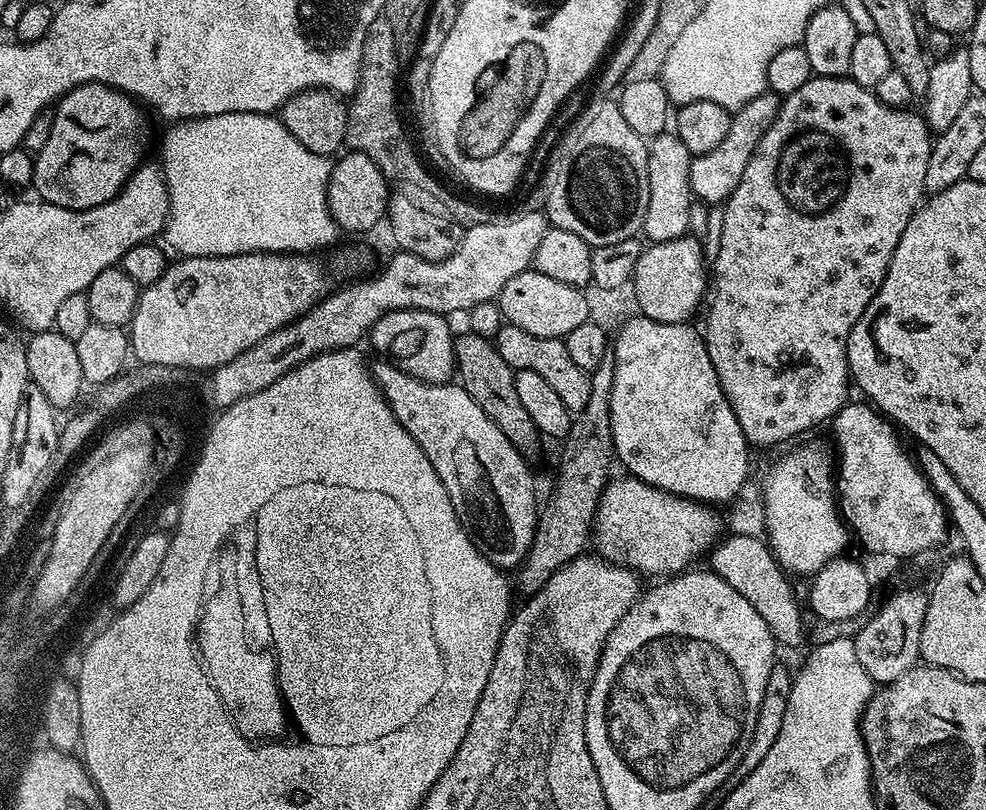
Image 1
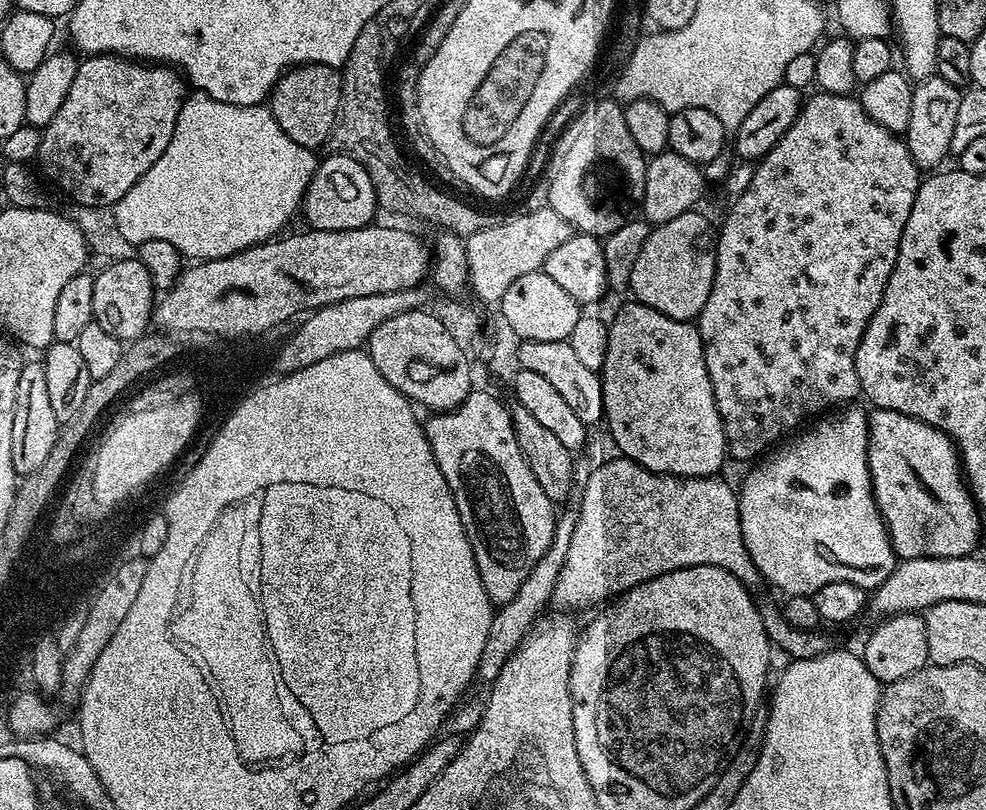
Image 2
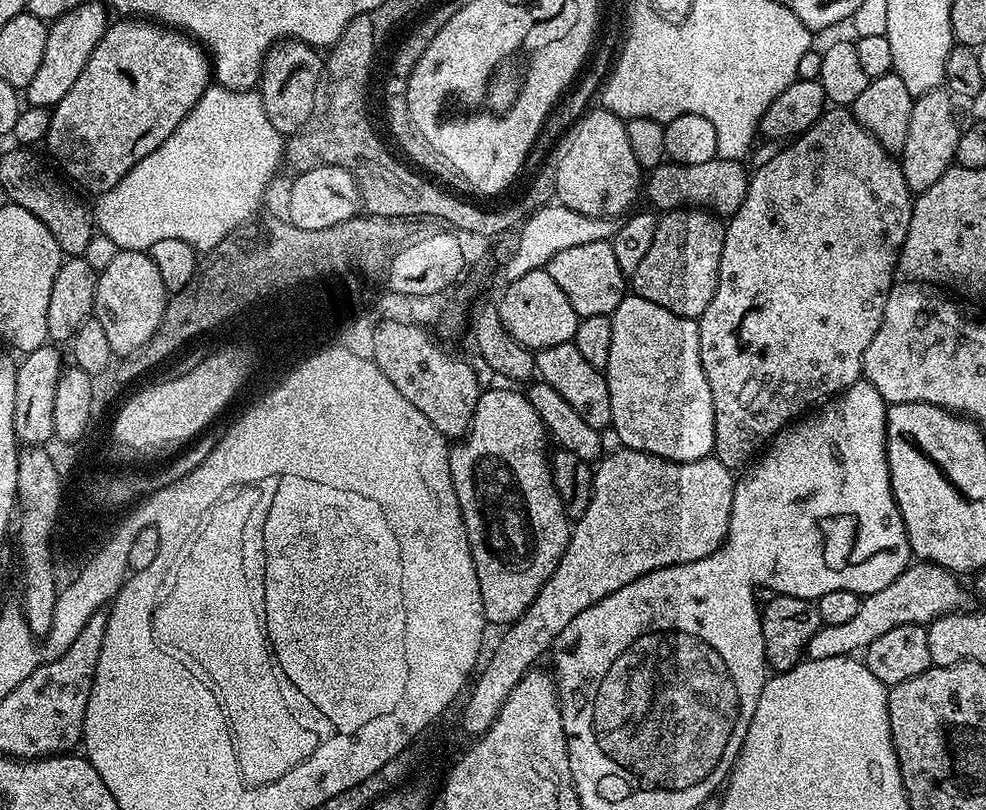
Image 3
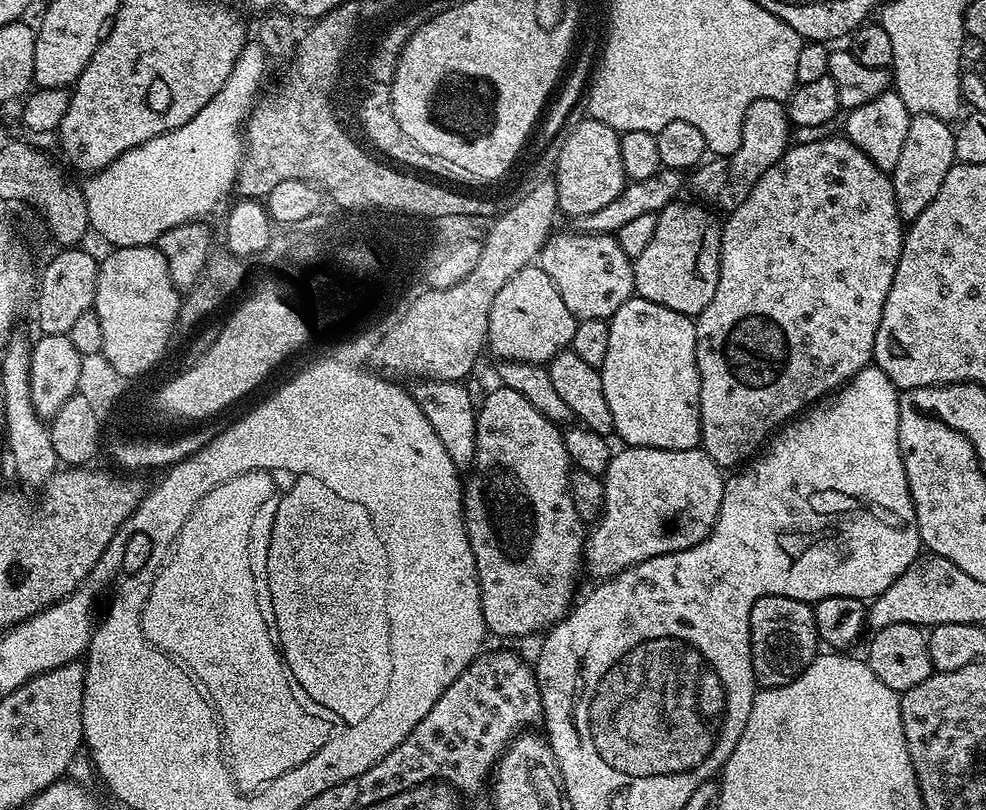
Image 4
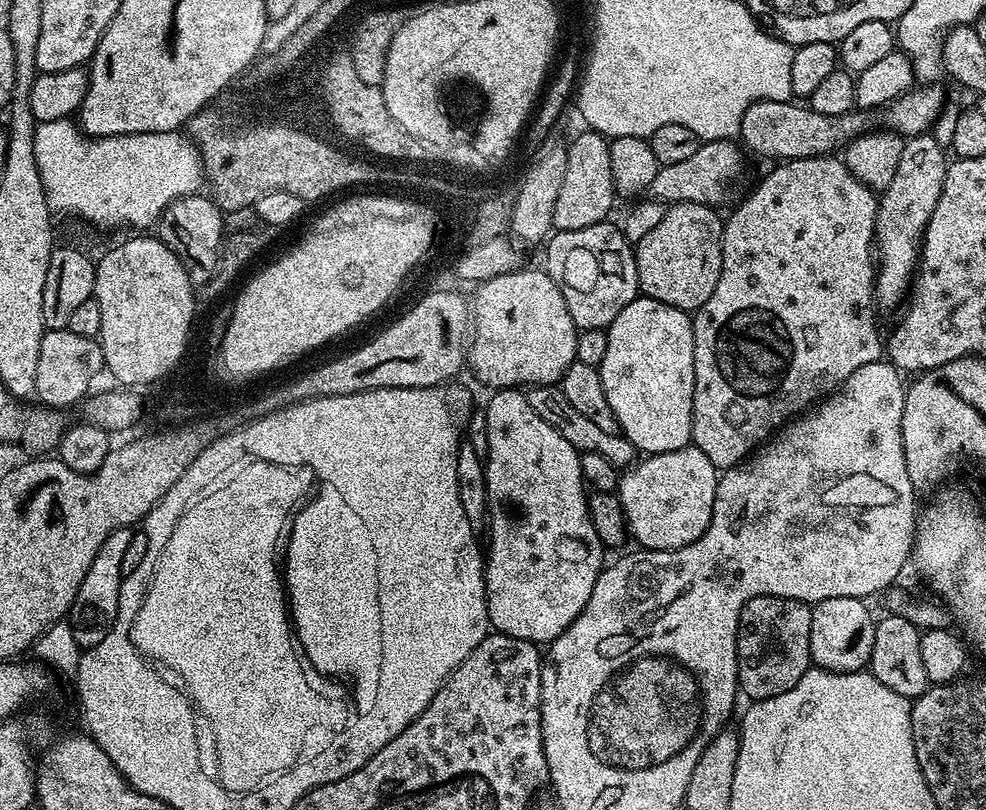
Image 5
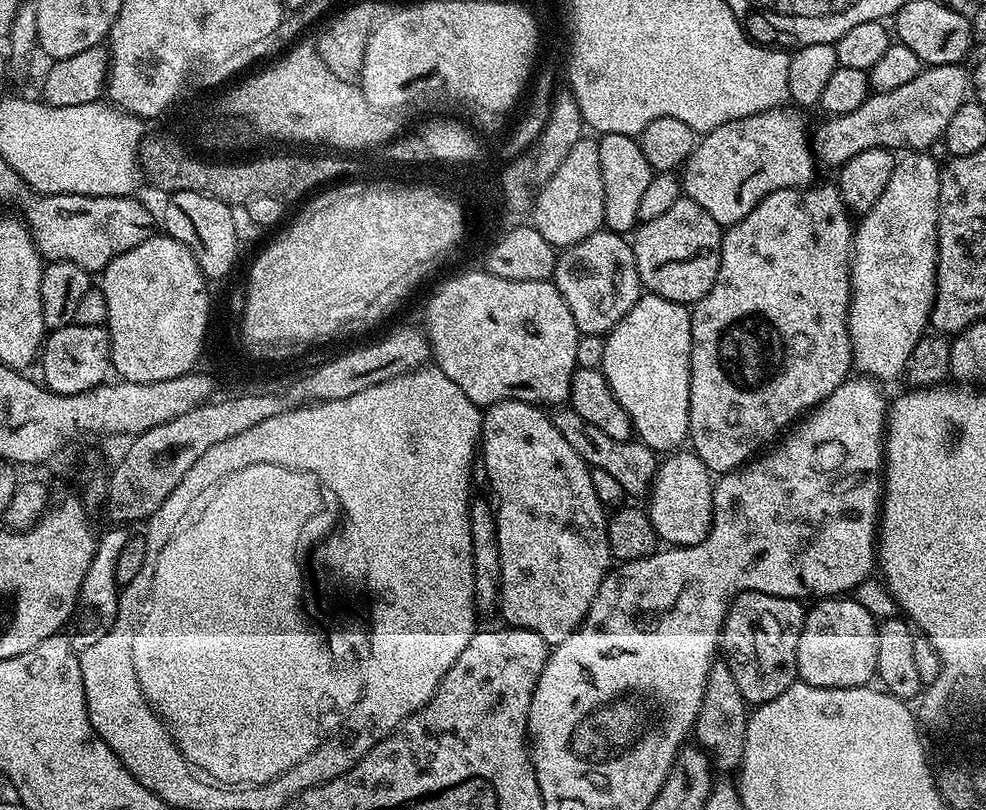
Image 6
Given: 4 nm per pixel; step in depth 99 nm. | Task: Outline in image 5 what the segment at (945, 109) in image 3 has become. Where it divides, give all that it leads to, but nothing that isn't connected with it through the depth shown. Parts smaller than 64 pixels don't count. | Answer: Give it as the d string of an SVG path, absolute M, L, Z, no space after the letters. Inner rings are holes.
M931 134L909 136L905 139L902 158L898 161L898 171L890 186L879 197L876 206L876 239L875 251L878 253L878 283L876 285L876 302L881 309L903 305L906 293L910 288L910 281L918 267L920 246L924 239L924 231L934 214L934 206L938 206L938 198L942 194L942 182L946 182L946 170L949 161L944 160L946 149L938 146Z

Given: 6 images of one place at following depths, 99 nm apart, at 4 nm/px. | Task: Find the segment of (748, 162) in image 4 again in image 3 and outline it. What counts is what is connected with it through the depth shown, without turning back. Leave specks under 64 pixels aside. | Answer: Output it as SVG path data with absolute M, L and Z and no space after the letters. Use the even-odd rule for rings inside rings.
M720 157L693 166L667 161L649 171L644 192L654 204L652 206L662 212L683 206L699 207L727 218L737 212L748 193L748 170L744 166L739 160Z

